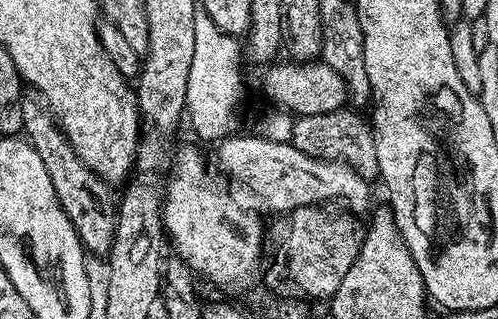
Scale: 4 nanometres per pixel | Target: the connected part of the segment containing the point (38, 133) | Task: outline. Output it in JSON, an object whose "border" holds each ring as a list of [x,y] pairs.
{"border":[[[27,96],[22,99],[24,122],[22,131],[39,153],[39,158],[51,178],[52,187],[55,188],[60,206],[67,212],[82,246],[92,255],[93,253],[106,255],[113,245],[116,226],[116,205],[114,198],[113,200],[111,198],[110,187],[83,164],[83,160],[80,160],[78,153],[67,140],[56,118],[36,97],[33,98]]]}

